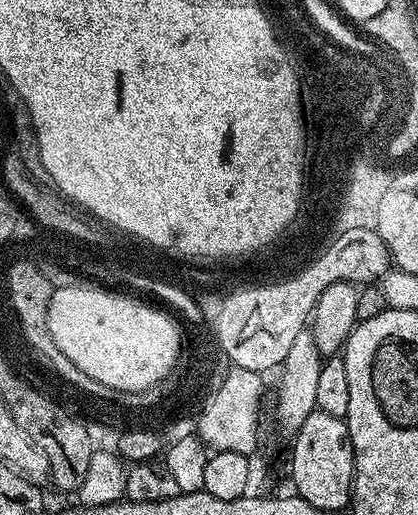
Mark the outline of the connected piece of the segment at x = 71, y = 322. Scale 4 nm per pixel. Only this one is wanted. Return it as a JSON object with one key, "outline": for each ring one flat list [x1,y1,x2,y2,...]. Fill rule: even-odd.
{"outline":[[62,290,47,308,47,324,52,340,80,372,92,376,100,384,116,390,147,390,171,373,178,358,178,326,154,306,145,306,132,296,110,298,94,290]]}

